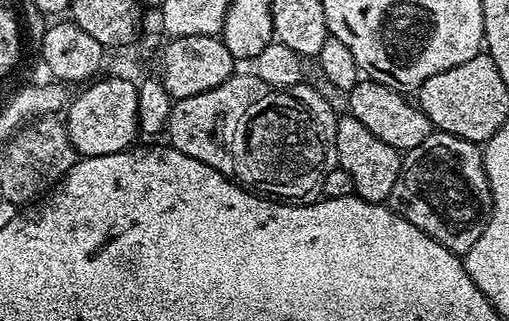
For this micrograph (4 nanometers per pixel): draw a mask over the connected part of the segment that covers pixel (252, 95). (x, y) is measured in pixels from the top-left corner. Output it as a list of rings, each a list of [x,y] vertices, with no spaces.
[[[233,73],[216,88],[198,93],[196,96],[175,100],[172,105],[172,112],[168,118],[166,136],[168,135],[167,142],[174,149],[178,149],[178,153],[186,153],[186,157],[194,157],[194,161],[202,161],[202,165],[210,165],[210,169],[222,173],[227,179],[231,179],[234,183],[239,183],[242,187],[249,188],[253,192],[265,197],[275,197],[280,201],[300,201],[305,197],[311,196],[308,194],[310,194],[315,187],[317,190],[317,188],[323,184],[326,173],[330,173],[338,165],[336,162],[337,118],[337,112],[332,111],[330,105],[326,105],[326,101],[322,101],[320,94],[310,85],[272,87],[270,84],[267,84],[266,81],[259,80],[256,76],[242,76]]]

